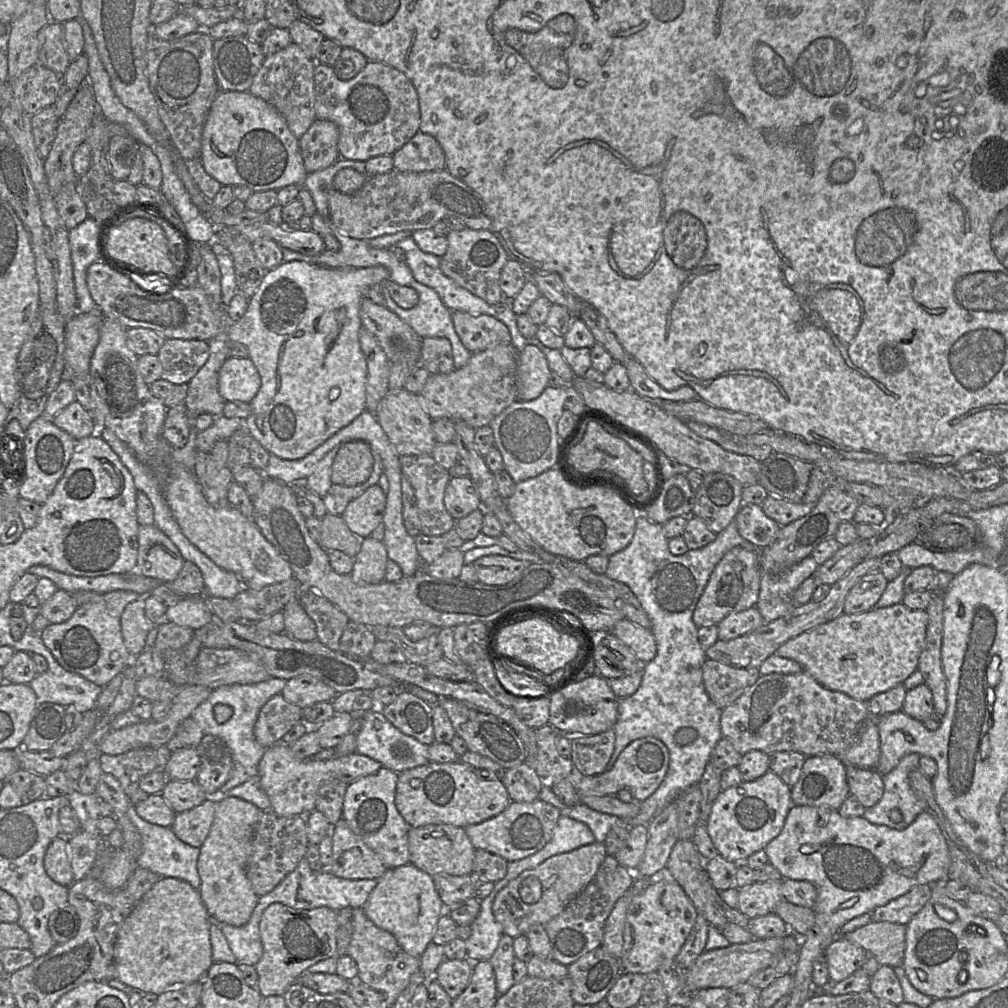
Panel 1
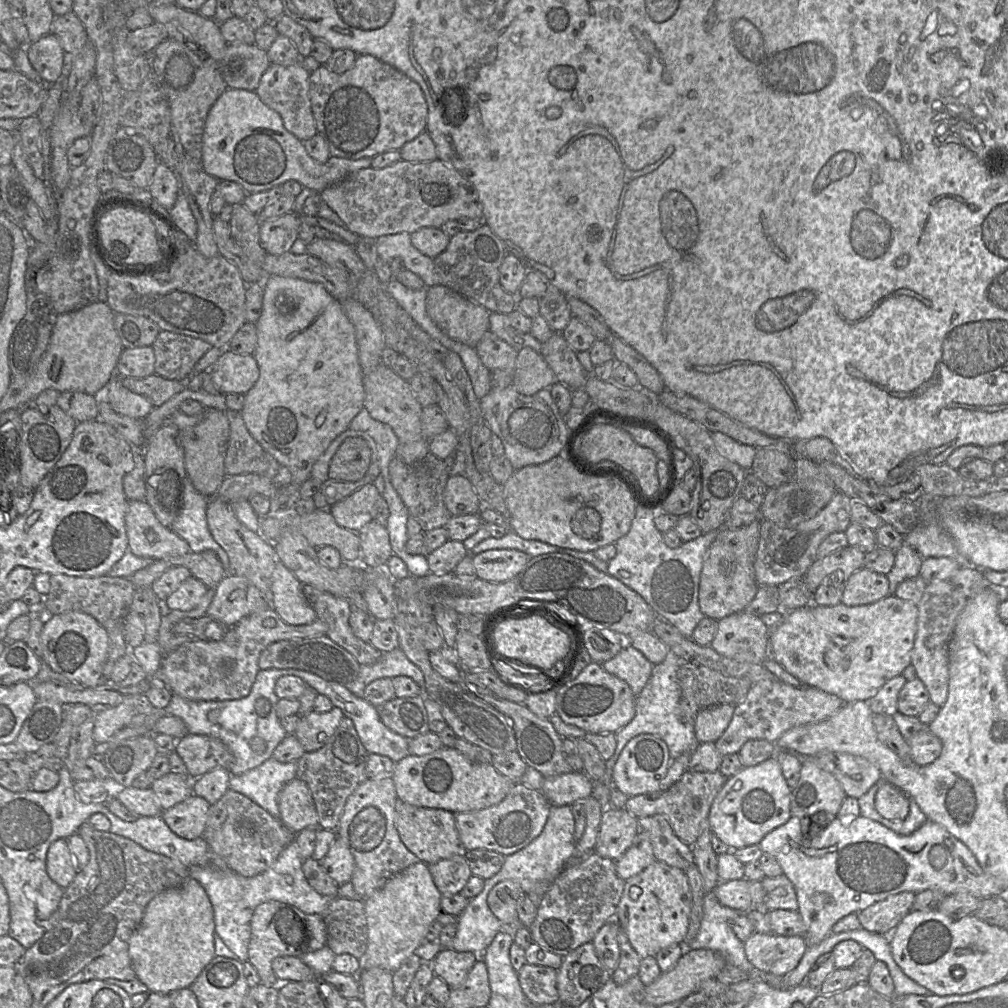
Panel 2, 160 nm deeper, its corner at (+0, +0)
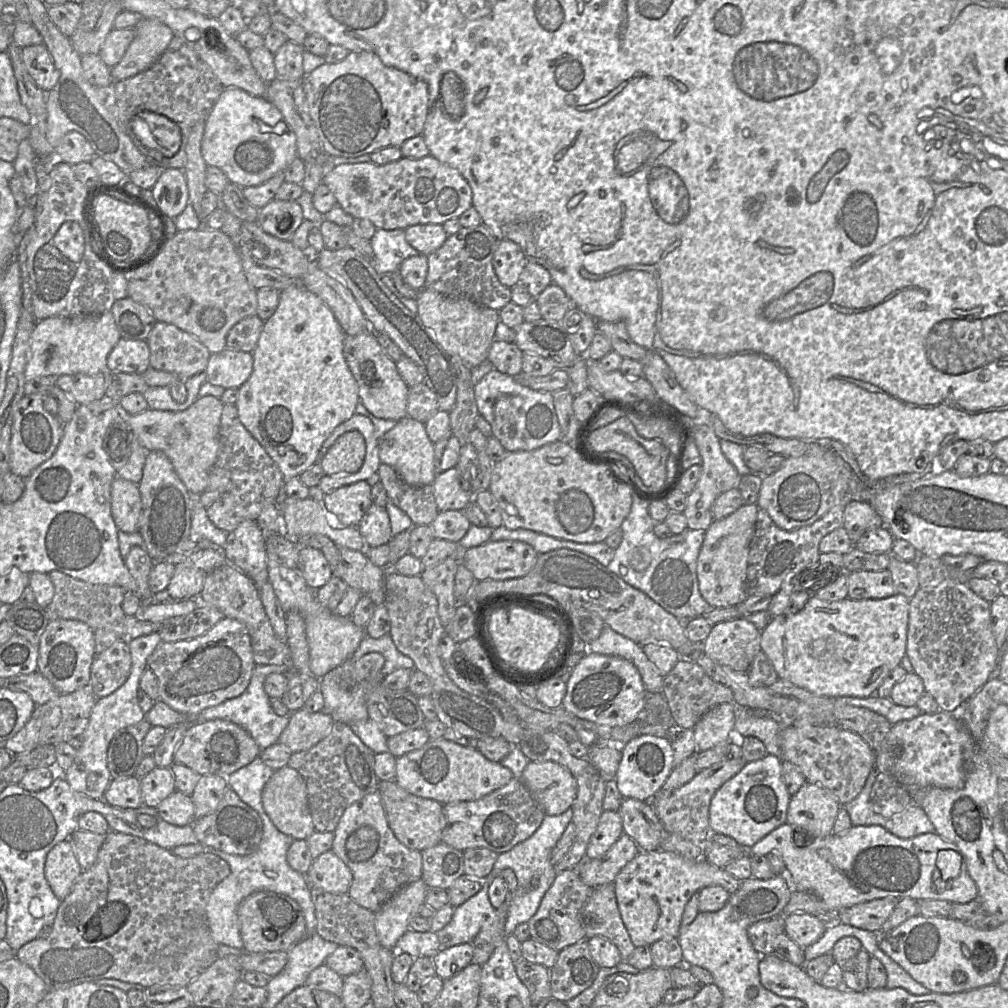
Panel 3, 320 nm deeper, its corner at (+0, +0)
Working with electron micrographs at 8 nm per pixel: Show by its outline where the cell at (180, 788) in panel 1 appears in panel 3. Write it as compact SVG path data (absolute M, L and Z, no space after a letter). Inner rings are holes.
M155 767L140 779L142 804L148 807L158 805L176 791L175 779L170 768Z

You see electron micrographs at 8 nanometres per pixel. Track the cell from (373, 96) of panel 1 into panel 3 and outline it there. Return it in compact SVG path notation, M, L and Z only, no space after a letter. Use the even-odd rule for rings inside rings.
M350 52L348 55L337 63L324 63L315 68L311 73L304 76L302 79L302 87L306 97L307 109L311 119L313 120L317 131L319 133L324 151L329 156L341 156L341 157L357 157L364 154L372 154L374 151L386 148L389 146L400 147L404 141L420 135L423 132L425 120L429 112L429 96L427 84L397 68L385 65L380 58L371 52Z

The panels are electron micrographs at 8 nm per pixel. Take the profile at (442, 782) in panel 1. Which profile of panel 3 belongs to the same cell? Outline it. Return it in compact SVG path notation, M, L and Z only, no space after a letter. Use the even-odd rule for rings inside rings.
M444 737L430 739L422 748L396 758L397 784L407 792L445 805L478 800L507 785L512 772L500 762L488 760L478 750L464 747Z

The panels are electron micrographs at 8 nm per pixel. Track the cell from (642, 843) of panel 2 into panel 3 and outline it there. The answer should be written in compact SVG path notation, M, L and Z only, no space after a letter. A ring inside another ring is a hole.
M623 833L602 857L585 858L577 866L579 876L593 889L603 884L614 883L621 869L640 851L634 840Z

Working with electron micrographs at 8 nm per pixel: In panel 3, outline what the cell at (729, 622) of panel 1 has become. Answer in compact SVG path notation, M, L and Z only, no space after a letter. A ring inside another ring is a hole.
M746 618L721 622L713 625L710 634L702 643L701 651L720 665L736 672L747 673L755 656L761 650L761 631Z

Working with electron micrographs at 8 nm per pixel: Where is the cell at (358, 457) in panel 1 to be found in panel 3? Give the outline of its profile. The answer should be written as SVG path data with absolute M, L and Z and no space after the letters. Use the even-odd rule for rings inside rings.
M353 430L339 436L318 462L325 475L353 474L360 470L365 456L365 439Z

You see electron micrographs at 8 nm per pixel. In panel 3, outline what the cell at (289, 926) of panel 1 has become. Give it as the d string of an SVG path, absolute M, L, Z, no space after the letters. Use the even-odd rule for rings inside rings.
M267 890L254 892L240 902L237 915L246 952L288 951L307 936L306 921L300 905L285 894Z

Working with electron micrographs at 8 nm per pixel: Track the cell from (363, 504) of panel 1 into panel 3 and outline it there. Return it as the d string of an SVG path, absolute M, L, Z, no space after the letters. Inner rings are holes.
M362 480L325 494L323 500L318 502L332 527L342 529L358 526L373 504L371 490L368 481Z

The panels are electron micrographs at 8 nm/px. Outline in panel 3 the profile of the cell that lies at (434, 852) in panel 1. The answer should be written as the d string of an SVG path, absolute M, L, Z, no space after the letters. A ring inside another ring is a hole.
M395 780L379 781L378 790L389 827L403 845L423 851L441 842L442 832L446 827L443 804L413 795L401 788Z

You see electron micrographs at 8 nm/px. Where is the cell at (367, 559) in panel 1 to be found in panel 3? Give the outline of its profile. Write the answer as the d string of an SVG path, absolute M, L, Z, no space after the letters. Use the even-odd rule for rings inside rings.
M372 504L359 523L366 547L388 544L392 539L391 522L386 507Z

